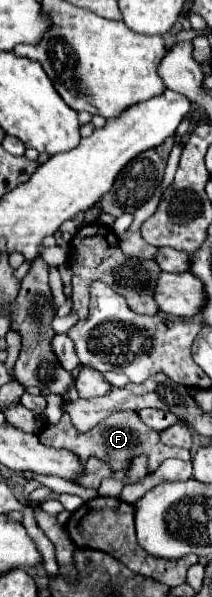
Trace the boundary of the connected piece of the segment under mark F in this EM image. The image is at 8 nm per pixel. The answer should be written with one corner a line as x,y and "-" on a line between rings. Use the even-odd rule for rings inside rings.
118,411
114,415
110,415
110,419
106,419
104,423
96,425
92,431
88,433
78,433
72,423
70,423
70,415
64,413
62,419
56,423
56,425
44,425
38,433
38,439
44,443
44,445
50,445
50,447
56,447
56,449
68,449
68,451
74,451
78,457
82,459
88,459
90,455
96,455
100,459
106,459
114,471
122,471
128,467
130,459
134,459
136,455
142,455
146,453
150,457
150,465
148,465
148,471
156,471
160,467
162,461
166,461
168,457
176,457
176,459
182,459
182,461
190,461
190,453
186,449
180,449
180,447
166,447
160,443
158,439
158,433
152,431
150,427
146,427
138,415
134,411

